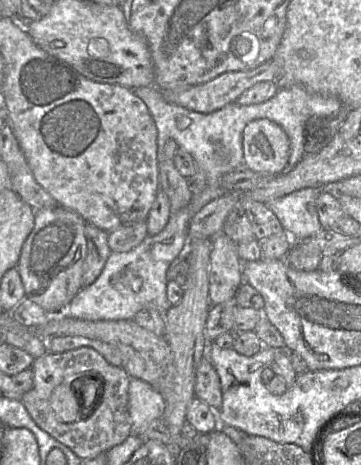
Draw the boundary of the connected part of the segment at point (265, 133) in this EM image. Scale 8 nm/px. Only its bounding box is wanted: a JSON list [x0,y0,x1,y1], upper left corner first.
[243,119,289,176]

